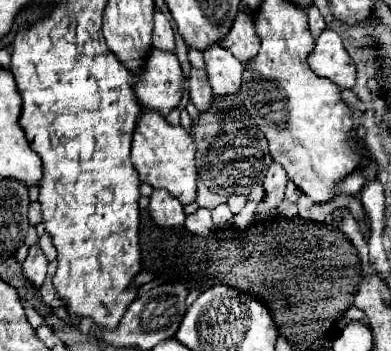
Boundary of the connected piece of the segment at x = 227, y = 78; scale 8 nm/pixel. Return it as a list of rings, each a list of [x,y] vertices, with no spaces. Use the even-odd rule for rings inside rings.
[[[212,45],[208,51],[204,51],[204,61],[214,95],[226,97],[240,91],[244,65],[226,47]]]

